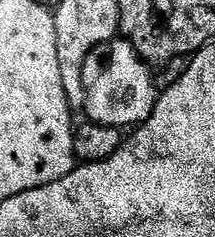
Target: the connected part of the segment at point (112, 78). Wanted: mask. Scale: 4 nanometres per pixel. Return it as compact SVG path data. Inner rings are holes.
M127 39L110 40L104 52L105 65L94 80L92 77L85 93L84 115L89 115L86 117L92 123L103 128L129 130L140 126L147 118L151 118L153 107L157 105L159 87L157 88L156 82L153 81L154 69L142 60Z

